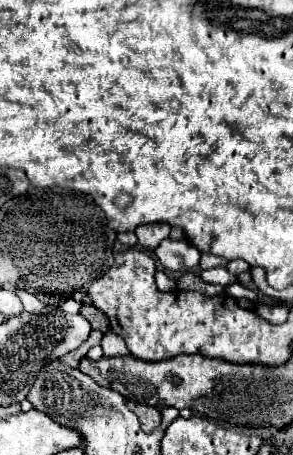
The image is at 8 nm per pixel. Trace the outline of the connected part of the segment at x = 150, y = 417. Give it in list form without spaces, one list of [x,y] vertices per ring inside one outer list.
[[[128,402],[130,410],[138,416],[140,420],[140,428],[146,432],[146,434],[152,434],[158,426],[160,426],[160,414],[156,408],[150,408],[150,406],[142,406],[142,404],[136,404],[136,402]]]

